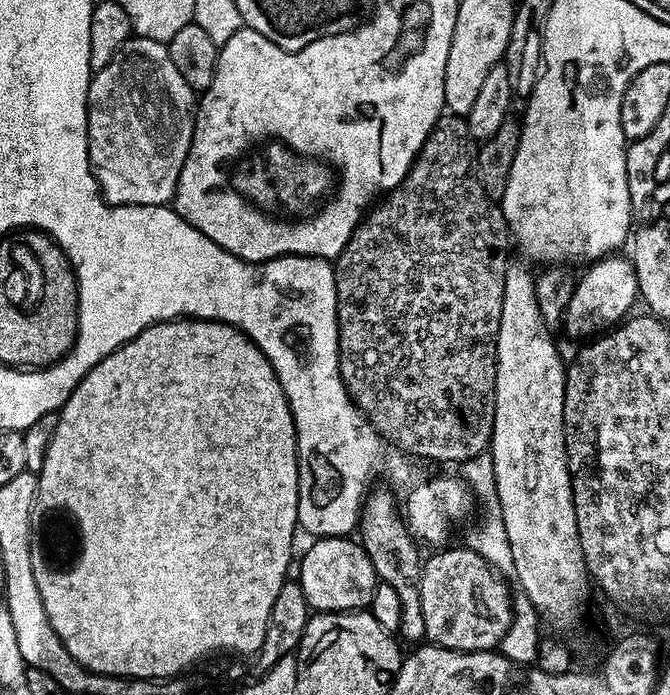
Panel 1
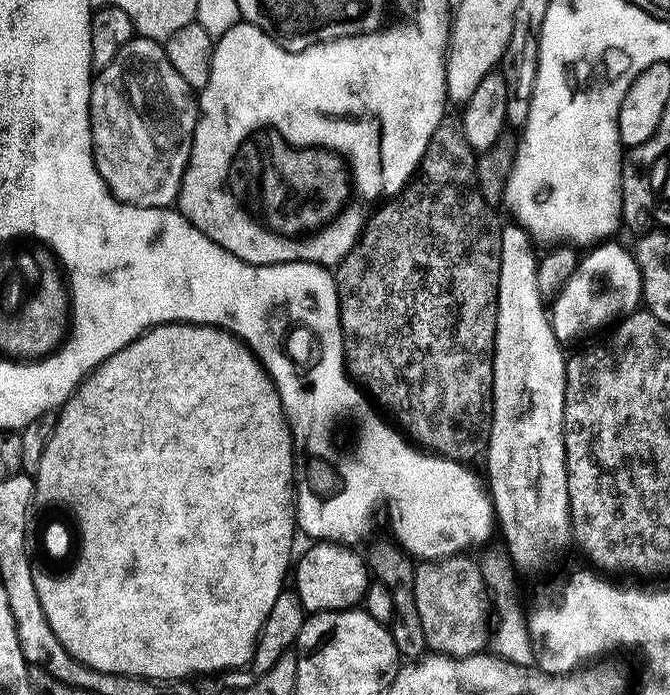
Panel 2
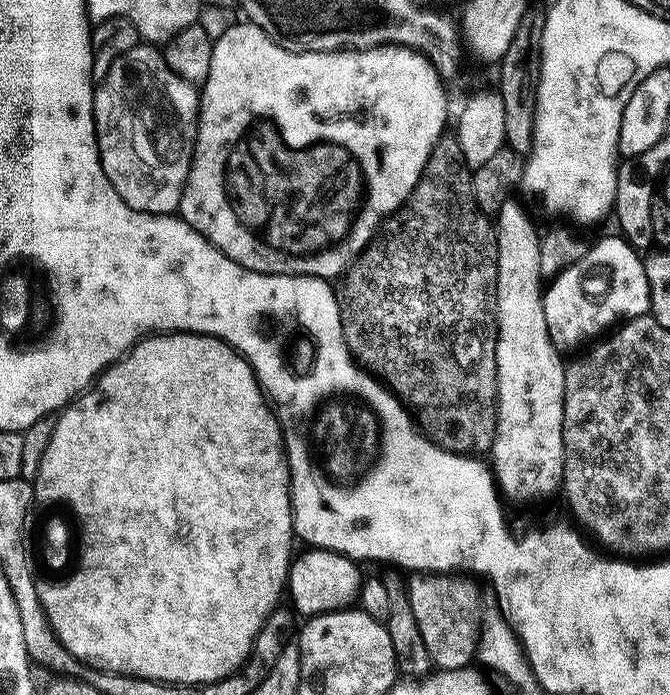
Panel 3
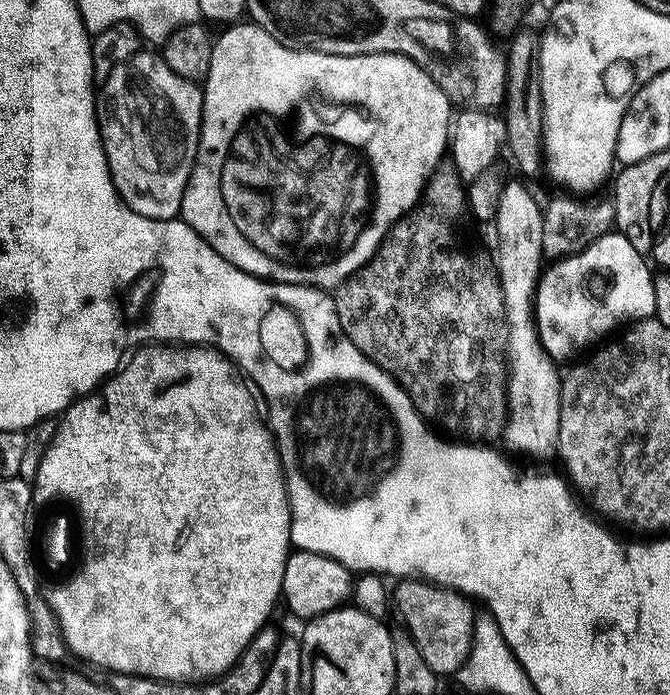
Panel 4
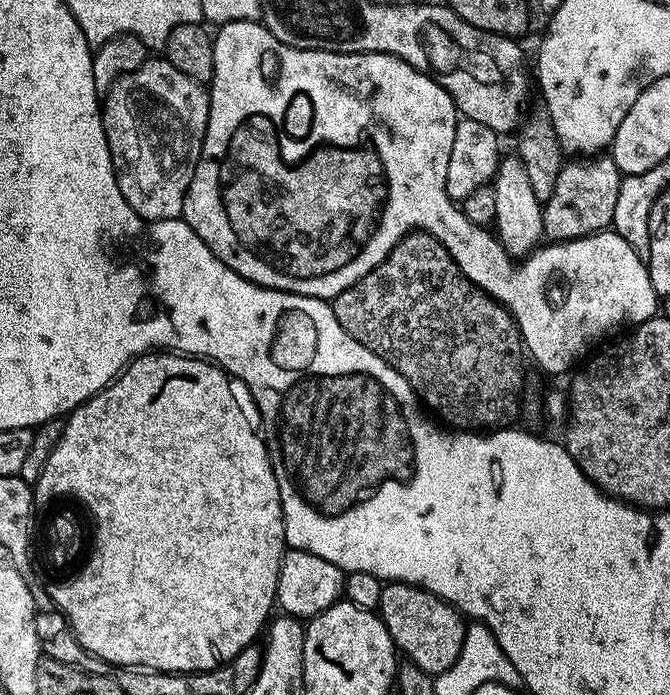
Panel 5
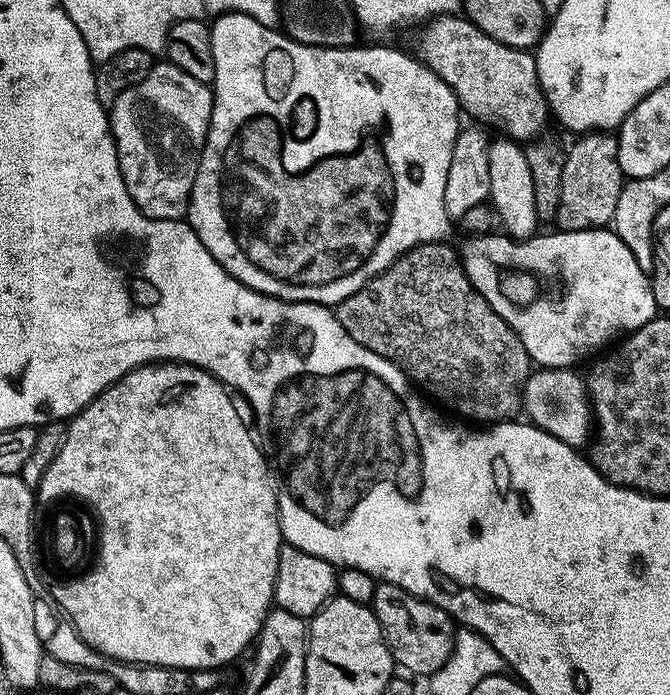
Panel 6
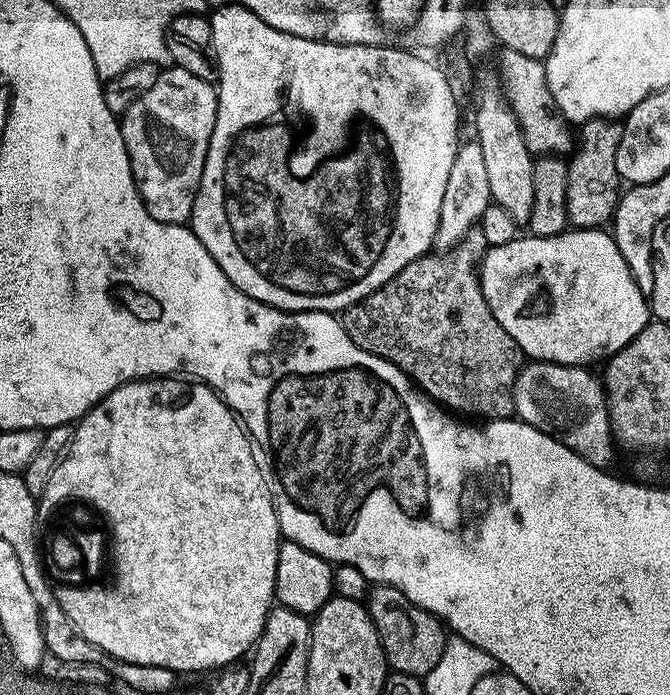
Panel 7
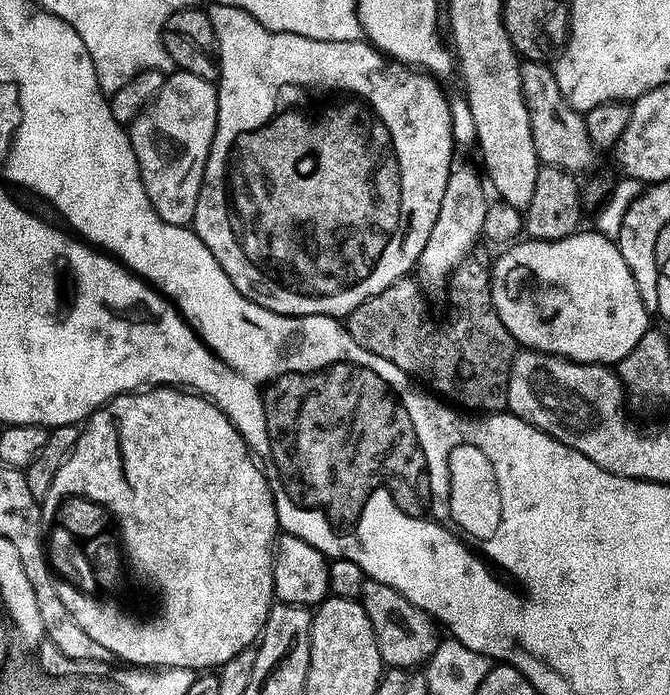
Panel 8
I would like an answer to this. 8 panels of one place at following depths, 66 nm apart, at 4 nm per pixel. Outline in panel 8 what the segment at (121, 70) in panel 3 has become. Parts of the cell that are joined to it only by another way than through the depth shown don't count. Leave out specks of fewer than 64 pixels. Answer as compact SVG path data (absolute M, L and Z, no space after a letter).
M173 71L165 79L162 90L158 90L155 98L136 115L127 129L128 137L132 139L142 186L146 186L146 194L154 210L171 224L191 225L196 213L198 194L204 181L204 167L216 129L216 90L217 85L213 81L198 78L198 74Z

